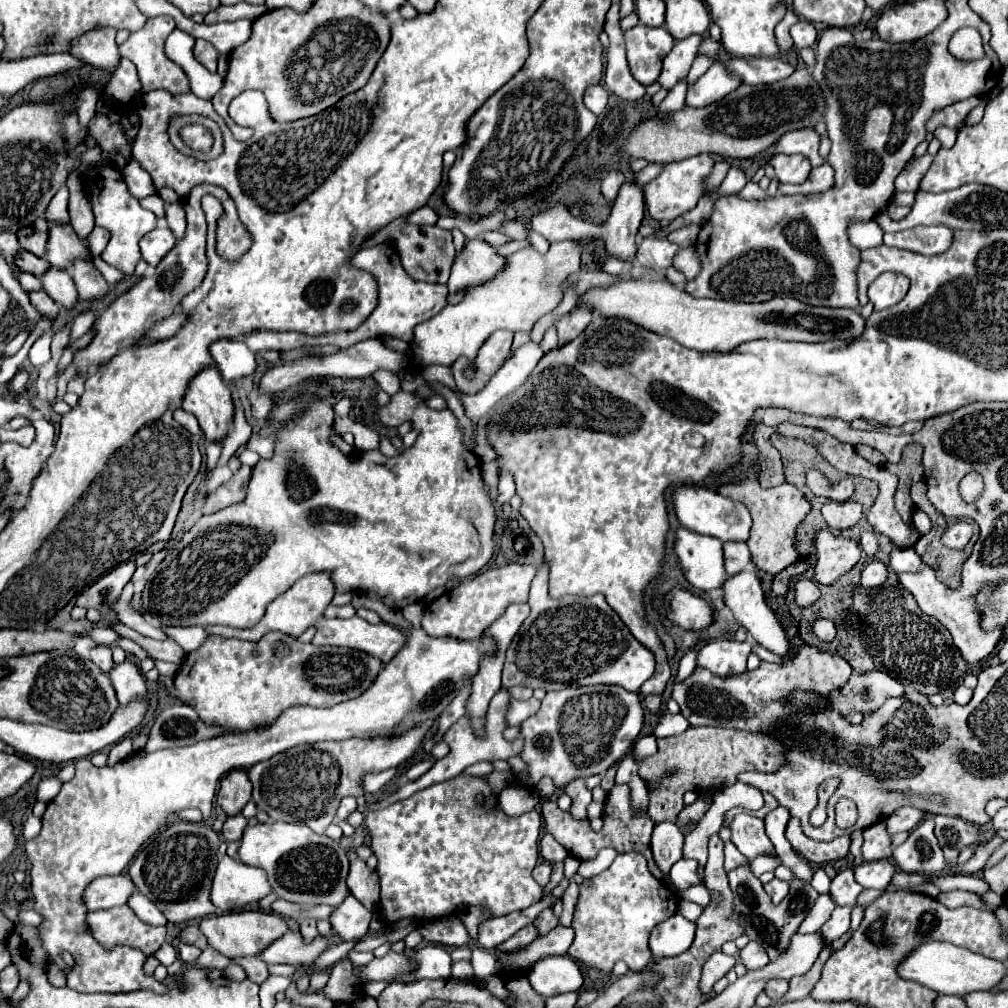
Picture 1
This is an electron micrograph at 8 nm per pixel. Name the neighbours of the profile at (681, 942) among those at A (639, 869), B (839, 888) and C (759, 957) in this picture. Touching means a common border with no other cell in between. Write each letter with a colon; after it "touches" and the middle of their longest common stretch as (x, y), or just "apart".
A: touches (654, 928)
B: apart
C: apart

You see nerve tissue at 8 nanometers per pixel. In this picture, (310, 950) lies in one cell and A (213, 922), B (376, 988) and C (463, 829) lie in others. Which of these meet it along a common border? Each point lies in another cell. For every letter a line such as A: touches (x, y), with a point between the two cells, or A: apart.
A: touches (272, 943)
B: apart
C: apart

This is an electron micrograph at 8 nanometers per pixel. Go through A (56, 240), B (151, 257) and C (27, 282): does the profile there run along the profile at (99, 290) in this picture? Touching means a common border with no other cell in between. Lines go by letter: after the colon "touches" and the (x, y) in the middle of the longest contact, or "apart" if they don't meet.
A: touches (76, 260)
B: apart
C: apart

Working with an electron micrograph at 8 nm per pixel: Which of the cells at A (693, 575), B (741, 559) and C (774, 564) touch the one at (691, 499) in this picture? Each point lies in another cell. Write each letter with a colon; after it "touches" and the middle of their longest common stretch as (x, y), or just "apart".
A: touches (702, 534)
B: touches (735, 541)
C: touches (743, 505)

